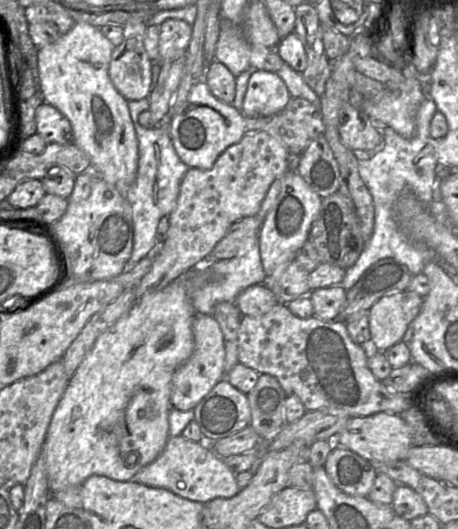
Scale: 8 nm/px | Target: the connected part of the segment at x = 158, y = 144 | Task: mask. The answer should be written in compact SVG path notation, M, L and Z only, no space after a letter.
M149 95L140 100L128 101L128 110L138 140L139 158L136 178L124 194L132 210L133 222L133 248L127 261L127 267L134 266L148 255L153 255L154 258L158 253L160 245L155 239L157 225L163 216L168 216L175 208L180 183L190 168L182 162L174 149L168 123L159 123L151 129L147 129L139 123L140 113L148 110L149 104Z

